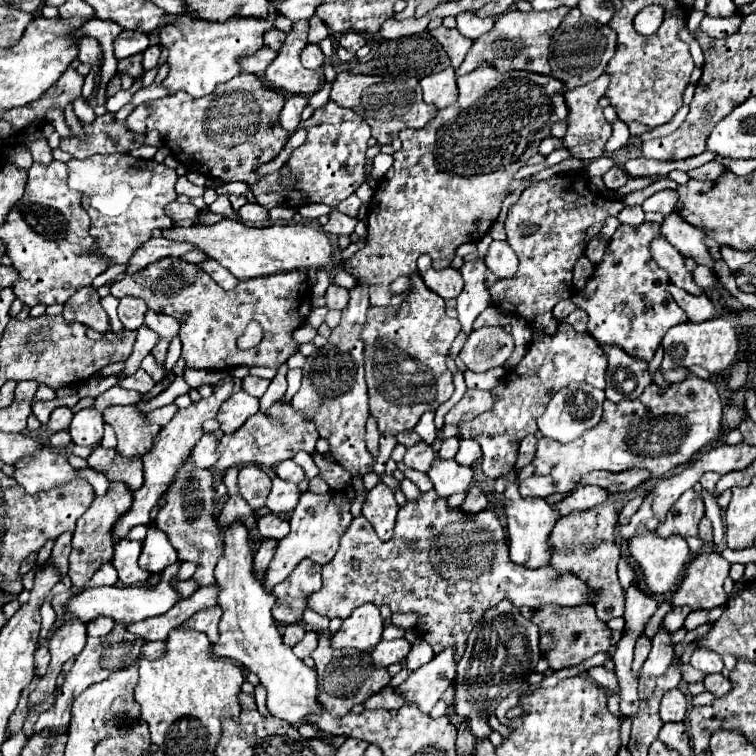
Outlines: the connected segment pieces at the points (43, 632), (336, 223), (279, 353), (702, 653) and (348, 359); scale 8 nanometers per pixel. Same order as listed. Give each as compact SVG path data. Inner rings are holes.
M44 602L40 608L42 626L38 638L38 646L44 646L48 642L52 624L56 620L56 613L50 603Z
M332 208L330 220L328 220L328 224L324 226L324 232L334 234L334 236L342 236L342 234L348 234L348 236L350 236L350 234L354 232L356 222L358 222L358 218L346 216L346 214L342 214L338 208Z
M176 256L160 258L136 274L126 274L122 280L118 280L110 286L110 294L116 298L124 298L124 296L140 298L154 312L178 318L180 326L182 326L180 328L182 358L186 362L186 368L196 368L196 370L224 370L224 368L234 368L234 366L242 366L242 364L246 364L246 366L280 366L280 364L284 364L296 352L298 344L292 340L292 332L298 326L302 326L302 322L306 322L308 302L310 302L308 274L302 270L292 270L292 276L286 276L284 272L280 272L280 274L272 274L272 276L250 278L241 281L234 290L226 291L216 282L212 282L212 278L208 278L208 274L204 274L204 270L200 270L198 264L190 264ZM250 320L260 322L264 336L256 348L240 350L236 340L244 334Z
M706 648L696 650L696 652L692 654L692 658L690 658L690 664L692 664L694 668L702 670L704 674L718 674L718 672L722 672L722 668L724 668L722 658L720 658L718 654L706 650Z
M356 284L356 288L350 290L348 306L342 310L344 318L336 328L332 328L328 342L306 358L302 368L302 386L290 400L294 410L304 412L304 416L316 424L320 438L328 440L336 462L342 464L352 476L364 476L368 472L368 464L372 462L364 440L368 420L368 390L364 380L364 342L360 342L368 306L368 286Z

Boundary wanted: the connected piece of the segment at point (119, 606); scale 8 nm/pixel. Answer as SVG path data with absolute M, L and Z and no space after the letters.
M178 561L176 564L168 566L162 572L160 582L156 586L122 586L122 588L120 586L100 586L100 588L84 590L66 602L66 610L72 616L80 618L82 622L90 622L98 616L110 616L116 622L126 622L126 624L132 624L132 622L138 622L138 620L150 618L150 616L166 614L176 602L180 602L180 592L174 590L170 585L170 579L176 575L180 564L181 562Z

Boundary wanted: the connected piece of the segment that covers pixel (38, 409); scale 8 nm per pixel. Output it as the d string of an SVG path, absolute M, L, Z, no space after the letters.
M68 396L68 398L54 398L54 400L48 400L48 402L36 402L32 406L32 412L40 420L40 424L46 426L54 408L58 408L58 406L74 406L78 400L80 400L78 396Z

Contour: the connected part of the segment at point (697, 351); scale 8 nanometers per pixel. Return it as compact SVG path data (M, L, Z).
M721 316L716 320L708 320L708 322L700 322L700 324L684 322L664 334L662 348L664 348L662 376L668 370L674 370L676 366L684 366L684 368L702 366L710 374L720 374L736 360L739 348L738 334L736 334L736 328L732 326L732 322Z

